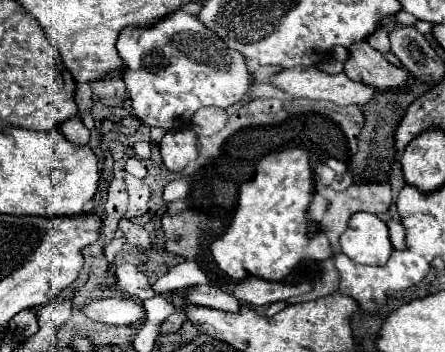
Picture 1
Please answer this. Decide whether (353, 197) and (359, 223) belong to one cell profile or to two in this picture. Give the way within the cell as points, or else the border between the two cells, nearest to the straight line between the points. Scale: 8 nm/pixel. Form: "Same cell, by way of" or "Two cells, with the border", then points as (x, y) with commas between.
Two cells, with the border (341, 252), (340, 238), (345, 229), (347, 229), (352, 214), (367, 212), (378, 215)

